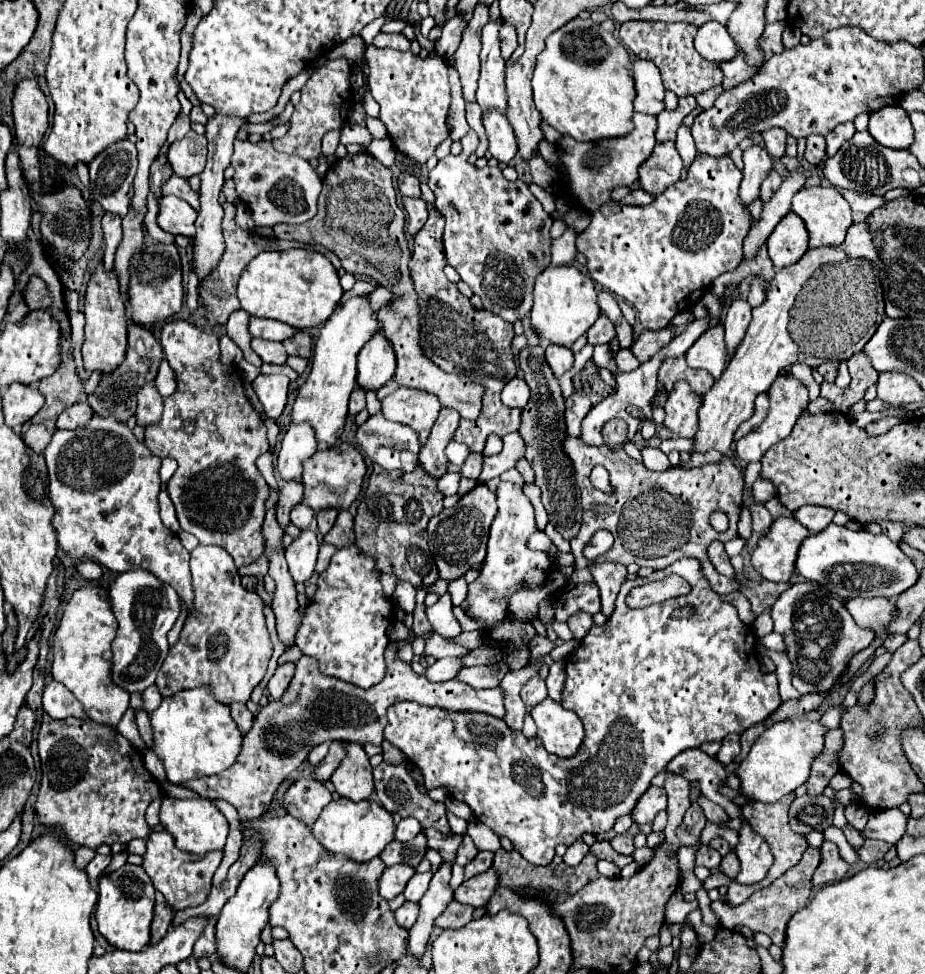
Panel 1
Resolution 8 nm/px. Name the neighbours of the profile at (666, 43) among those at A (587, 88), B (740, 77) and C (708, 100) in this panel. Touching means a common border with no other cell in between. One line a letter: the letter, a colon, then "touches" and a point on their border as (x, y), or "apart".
A: touches (624, 45)
B: touches (721, 71)
C: touches (706, 90)

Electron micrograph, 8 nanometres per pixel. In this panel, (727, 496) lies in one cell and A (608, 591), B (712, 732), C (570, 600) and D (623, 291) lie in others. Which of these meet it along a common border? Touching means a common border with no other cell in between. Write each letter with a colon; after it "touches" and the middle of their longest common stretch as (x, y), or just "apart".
A: touches (600, 563)
B: touches (701, 571)
C: touches (584, 582)
D: apart

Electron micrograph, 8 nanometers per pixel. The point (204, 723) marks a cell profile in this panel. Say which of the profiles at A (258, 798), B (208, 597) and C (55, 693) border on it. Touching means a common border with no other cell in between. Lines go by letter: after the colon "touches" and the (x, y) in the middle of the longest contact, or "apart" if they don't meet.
A: touches (219, 772)
B: touches (200, 687)
C: apart

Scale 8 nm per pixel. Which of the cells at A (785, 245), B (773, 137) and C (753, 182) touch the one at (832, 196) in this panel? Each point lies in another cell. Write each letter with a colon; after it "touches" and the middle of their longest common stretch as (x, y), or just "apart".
A: touches (803, 227)
B: apart
C: apart

